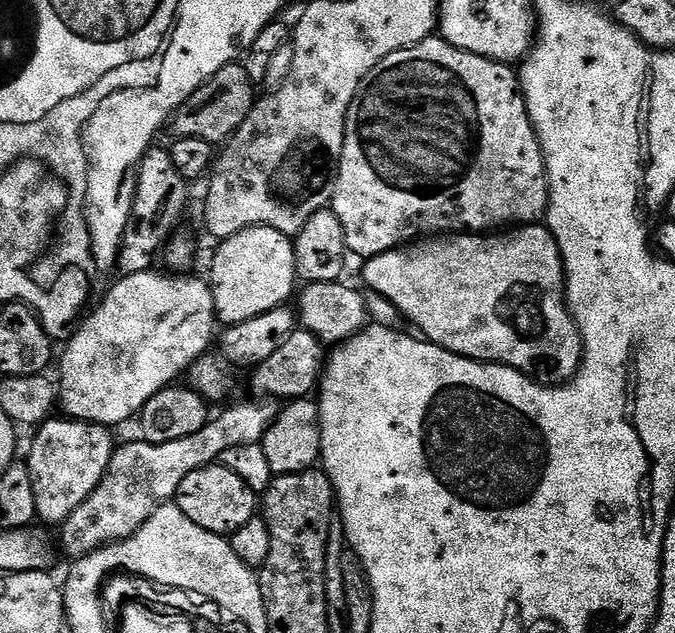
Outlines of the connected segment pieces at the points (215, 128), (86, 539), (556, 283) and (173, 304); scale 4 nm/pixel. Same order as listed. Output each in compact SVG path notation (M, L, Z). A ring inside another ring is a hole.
M233 62L222 66L209 80L205 80L201 88L194 90L186 102L182 102L170 121L170 128L176 131L177 137L202 138L220 146L236 133L242 122L246 122L246 114L250 114L257 99L257 85L252 83L250 74L246 74L243 63Z
M248 398L245 404L236 404L233 408L218 413L217 416L215 413L209 419L208 424L202 426L198 434L190 434L190 438L178 438L178 442L166 442L165 444L139 442L140 444L124 444L121 448L119 445L113 451L110 466L102 482L98 482L94 494L90 494L90 498L86 498L86 502L82 502L82 506L78 506L78 510L74 510L74 514L70 514L70 518L66 518L64 523L59 525L59 547L61 544L65 554L70 558L69 561L75 562L90 555L91 552L98 551L99 548L104 548L108 544L116 544L132 536L140 529L142 522L146 522L146 518L154 514L156 508L169 503L175 497L178 486L182 478L186 478L186 474L207 464L217 463L220 456L226 454L226 450L234 450L234 446L261 443L266 430L270 430L270 426L278 418L281 407L281 401L276 398Z
M543 223L525 224L523 226L512 226L507 230L496 230L491 234L433 234L427 238L417 239L399 248L392 248L389 252L383 252L377 256L367 257L363 261L364 280L369 289L377 292L382 298L389 300L397 307L403 319L423 339L429 340L431 344L437 344L440 348L450 350L459 356L465 356L471 360L479 360L486 364L504 364L508 368L518 370L523 376L529 376L537 384L555 386L566 384L584 361L586 345L580 337L580 331L576 325L576 318L568 311L566 303L566 261L560 254L560 241L553 236L551 227Z
M156 271L120 276L117 284L115 281L103 293L104 301L91 309L92 316L85 315L79 327L67 337L58 379L58 404L60 408L64 407L65 417L105 426L120 424L131 416L133 419L149 398L158 394L158 390L169 387L179 372L185 373L198 357L209 351L208 343L211 340L213 343L218 328L209 281L188 276L192 274Z

